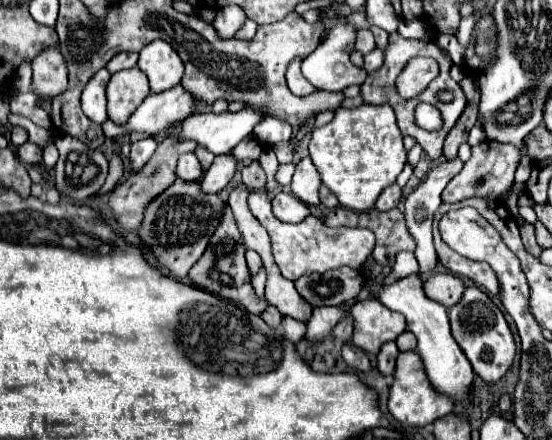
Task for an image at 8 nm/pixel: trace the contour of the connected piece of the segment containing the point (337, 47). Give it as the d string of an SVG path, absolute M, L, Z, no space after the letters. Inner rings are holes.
M337 24L329 36L317 46L317 50L313 50L313 54L309 54L303 62L301 62L301 74L313 82L313 86L317 90L327 90L327 92L341 92L343 88L351 86L351 84L361 84L367 76L367 72L363 68L357 68L351 64L349 54L353 52L353 42L355 42L355 28L349 24Z

